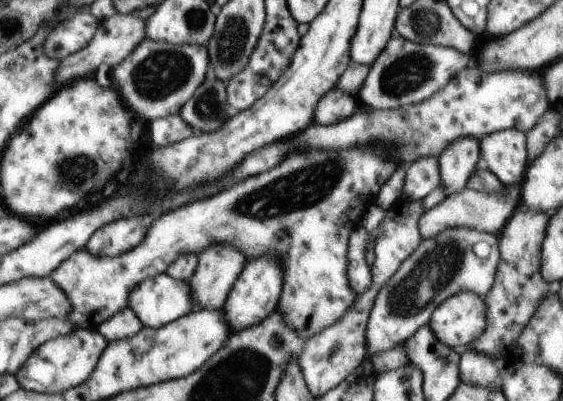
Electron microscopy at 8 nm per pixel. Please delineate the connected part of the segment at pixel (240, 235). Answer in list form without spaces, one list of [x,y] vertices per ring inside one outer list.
[[[379,145],[371,149],[339,151],[337,153],[339,159],[329,157],[329,153],[317,153],[317,151],[291,155],[281,165],[277,165],[275,169],[263,175],[239,181],[227,187],[223,193],[191,202],[177,211],[165,212],[157,221],[153,221],[143,241],[135,249],[123,253],[121,257],[91,257],[89,253],[81,250],[73,253],[69,261],[65,260],[50,275],[73,305],[71,313],[67,316],[68,319],[71,319],[75,328],[97,330],[104,321],[128,307],[133,287],[137,287],[149,277],[167,273],[169,265],[177,257],[191,255],[191,253],[199,255],[205,249],[209,249],[209,245],[219,243],[220,246],[240,249],[247,261],[269,253],[269,249],[273,249],[273,253],[281,253],[285,257],[285,271],[283,271],[285,277],[283,277],[283,289],[281,289],[276,312],[281,313],[285,317],[285,323],[291,329],[295,329],[303,339],[308,340],[313,335],[321,333],[325,327],[333,325],[335,321],[344,317],[357,299],[357,294],[353,293],[347,279],[346,255],[349,235],[351,231],[362,225],[363,216],[367,213],[366,207],[371,205],[377,197],[379,187],[401,165],[401,161],[397,159],[391,159],[391,163],[387,163],[387,157],[383,157],[381,153],[375,153],[373,149],[381,151],[383,147]]]

